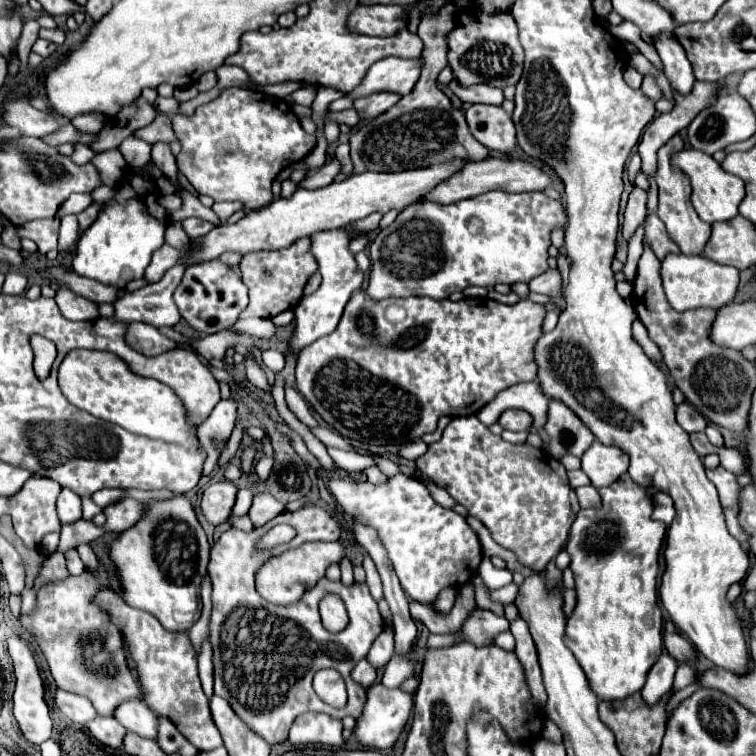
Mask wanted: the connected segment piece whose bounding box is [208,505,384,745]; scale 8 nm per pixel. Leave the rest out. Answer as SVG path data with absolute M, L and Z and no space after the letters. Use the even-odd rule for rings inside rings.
M306 505L298 511L280 513L270 523L254 529L252 533L228 529L212 545L208 573L212 581L210 645L214 649L214 693L224 697L240 715L240 719L258 735L262 735L270 745L284 743L288 739L288 729L300 713L318 711L336 719L342 719L344 715L358 717L366 701L366 689L356 683L350 673L354 665L366 657L372 641L384 629L384 619L378 611L378 603L372 599L368 587L364 583L344 585L342 581L330 581L322 577L310 591L304 593L298 603L286 607L268 603L254 589L254 571L258 571L258 567L266 561L266 555L276 555L278 551L298 547L306 541L338 541L338 537L340 527L330 517L330 513L320 507ZM280 523L292 525L296 529L296 537L290 543L260 551L258 541L264 537L264 531L270 531ZM328 591L338 593L344 599L346 611L350 615L348 627L340 633L330 633L320 623L318 603ZM268 615L276 615L286 621L268 621L264 619ZM258 617L262 617L262 621L256 621ZM324 667L336 669L346 681L348 703L342 709L330 707L312 689L314 673Z

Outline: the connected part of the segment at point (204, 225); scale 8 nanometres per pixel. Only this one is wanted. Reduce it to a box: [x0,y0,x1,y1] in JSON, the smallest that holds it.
[182,217,216,237]

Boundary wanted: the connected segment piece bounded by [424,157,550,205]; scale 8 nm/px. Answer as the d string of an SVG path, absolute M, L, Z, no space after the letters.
M488 157L484 161L478 163L464 163L464 169L460 169L460 173L456 173L456 177L452 177L452 181L444 181L444 185L440 185L440 189L432 189L432 193L428 197L424 197L424 201L434 201L434 203L456 203L460 199L468 199L468 197L476 197L480 193L486 191L506 191L506 193L522 193L522 191L542 191L550 185L550 177L546 173L542 173L538 167L534 167L532 163L526 161L504 161L504 159L494 159Z

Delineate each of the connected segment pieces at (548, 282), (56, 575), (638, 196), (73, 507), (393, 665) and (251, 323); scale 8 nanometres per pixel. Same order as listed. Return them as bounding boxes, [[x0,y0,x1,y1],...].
[[528,269,566,311],[34,551,68,589],[622,187,646,241],[58,489,82,525],[382,653,416,689],[232,319,278,339]]

